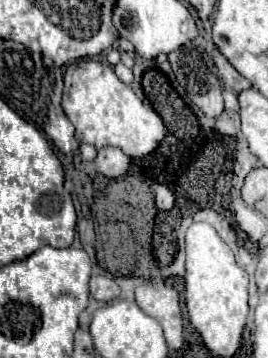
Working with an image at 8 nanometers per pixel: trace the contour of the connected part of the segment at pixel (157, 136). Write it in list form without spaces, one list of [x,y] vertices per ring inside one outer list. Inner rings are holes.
[[[81,59],[67,65],[63,109],[75,127],[79,143],[89,143],[97,149],[113,145],[131,159],[149,155],[163,141],[167,131],[161,117],[145,105],[129,85],[117,79],[111,65],[93,59]]]

